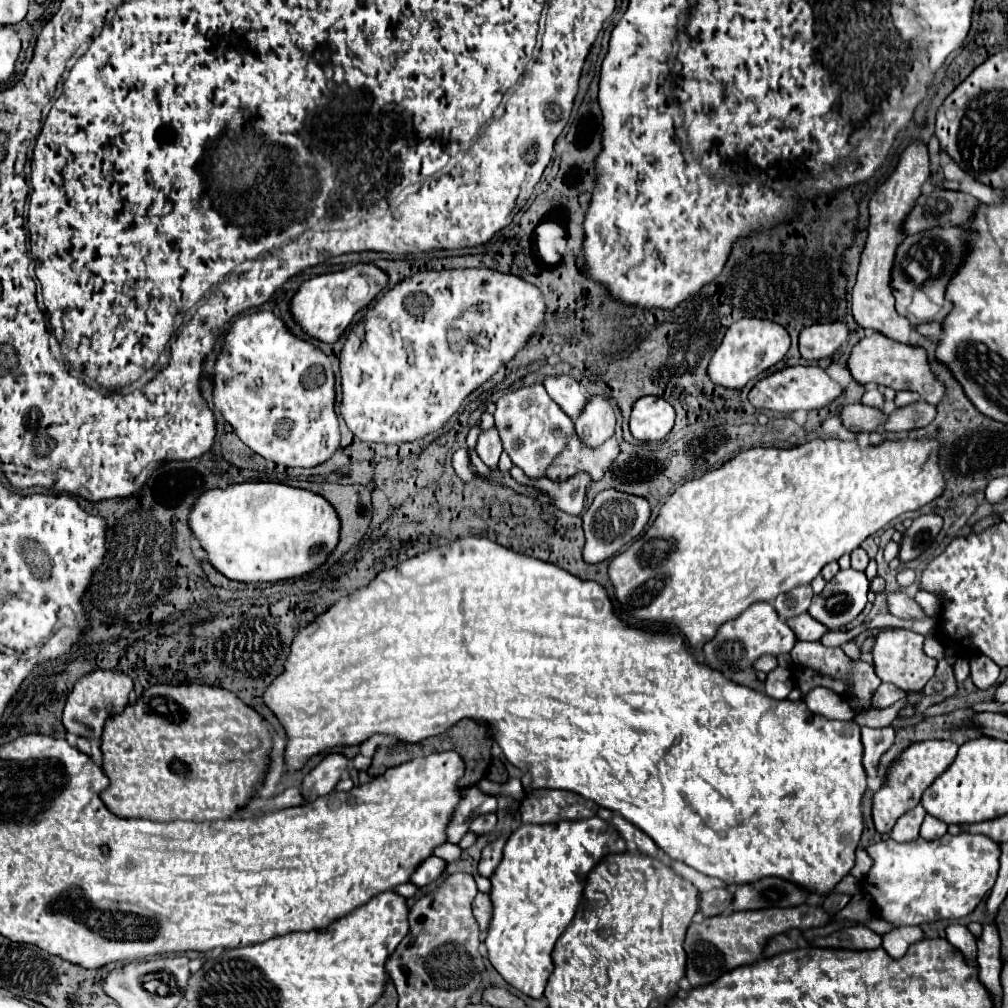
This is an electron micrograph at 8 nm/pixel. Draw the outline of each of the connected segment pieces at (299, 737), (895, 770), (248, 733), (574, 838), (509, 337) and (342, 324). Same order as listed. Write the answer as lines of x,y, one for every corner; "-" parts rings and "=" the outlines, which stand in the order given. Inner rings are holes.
464,537
464,539
456,539
444,547
438,547
438,549
430,549
430,551
424,551
424,553
418,553
416,557
412,559
406,559
402,563
398,563
396,567
390,567
390,569
382,569
368,585
356,589
354,593
338,599
326,613
318,615
312,623
308,623
304,629
298,631
298,635
294,637
292,645
290,645
290,653
288,653
288,659
284,663
284,671
266,687
264,691
264,703
266,707
278,715
278,721
280,725
284,727
286,731
286,747
284,747
284,767
286,771
300,771
312,757
316,755
326,755
326,753
332,753
332,751
340,751
342,747
352,747
352,745
360,745
364,743
366,739
370,739
372,735
380,733
380,735
392,735
396,737
396,741
400,743
418,743
426,737
432,737
432,735
440,735
444,733
446,729
450,729
454,723
458,723
460,719
472,719
476,723
484,723
486,729
488,729
488,735
502,747
506,759
518,767
518,769
524,769
528,771
532,776
532,782
530,787
524,788
527,793
533,789
542,789
542,787
548,787
548,789
566,789
566,791
574,791
594,803
598,803
600,807
606,807
614,813
620,813
624,819
628,819
630,823
634,823
638,829
642,829
670,859
676,859
676,861
682,861
686,863
688,867
704,873
704,875
710,875
710,877
716,877
724,883
736,883
736,885
742,885
742,883
754,883
762,877
780,877
780,879
786,879
786,881
792,881
792,883
798,883
802,889
810,891
810,893
816,893
816,895
826,895
830,893
848,873
850,869
854,867
854,861
856,861
856,847
858,847
858,841
860,841
860,835
862,835
862,811
860,811
860,801
862,801
862,795
866,791
866,773
864,773
864,767
862,767
862,743
860,743
860,727
854,723
854,721
828,721
828,719
822,719
820,715
812,715
810,717
810,709
806,707
806,703
802,701
790,701
790,699
784,699
784,701
778,701
778,699
772,699
760,691
754,691
750,687
744,687
736,681
730,681
726,679
720,671
716,669
710,669
708,665
702,665
698,663
686,649
684,645
684,638
678,633
664,633
664,631
644,631
644,629
638,629
638,627
632,627
628,625
626,621
622,621
614,607
612,607
612,601
606,593
606,589
596,583
596,581
582,581
578,577
574,577
572,573
568,571
562,571
560,567
552,565
552,563
546,563
546,561
540,561
536,557
528,557
528,555
522,555
522,553
516,553
504,545
498,545
486,537
=
916,741
910,743
888,767
886,771
886,781
882,787
872,795
872,821
878,833
890,833
894,823
898,821
900,815
910,811
920,803
922,793
930,787
930,783
942,775
950,767
958,753
958,745
954,741
=
152,685
136,703
112,715
102,733
102,769
110,785
100,793
104,805
124,819
150,821
216,821
230,819
250,799
258,783
268,751
272,749
270,731
264,719
246,707
234,693
214,685
=
602,819
558,821
550,825
522,825
504,847
504,857
490,877
492,919
486,935
486,949
492,967
504,981
528,997
540,999
552,973
552,949
568,927
582,897
586,875
598,857
626,851
618,831
=
444,269
410,275
368,309
340,351
342,419
358,439
370,443
416,441
438,431
466,395
524,349
538,323
544,321
544,311
538,287
494,269
=
354,265
304,281
290,299
290,313
302,331
322,343
334,343
346,331
352,317
364,309
388,283
388,275
374,265

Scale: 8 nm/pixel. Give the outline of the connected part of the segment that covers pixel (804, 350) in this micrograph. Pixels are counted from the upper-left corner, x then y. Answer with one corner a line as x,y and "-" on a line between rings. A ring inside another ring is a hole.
842,321
810,325
800,333
800,353
804,359
818,361
824,357
832,357
836,349
846,341
848,327

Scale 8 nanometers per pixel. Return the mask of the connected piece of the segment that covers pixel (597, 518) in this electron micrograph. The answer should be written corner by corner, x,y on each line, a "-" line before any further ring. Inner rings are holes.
614,489
598,493
594,497
594,503
582,515
582,527
586,533
586,543
582,549
584,561
590,565
596,565
606,559
612,559
626,543
630,543
644,531
644,527
648,525
648,519
650,519
650,505
646,499
620,493

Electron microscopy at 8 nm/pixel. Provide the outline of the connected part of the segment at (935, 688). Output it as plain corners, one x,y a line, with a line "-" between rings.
942,659
938,661
938,667
936,667
936,673
934,677
926,683
926,687
922,689
922,695
944,695
944,697
950,697
956,693
956,679
954,679
954,671
952,671
952,665

